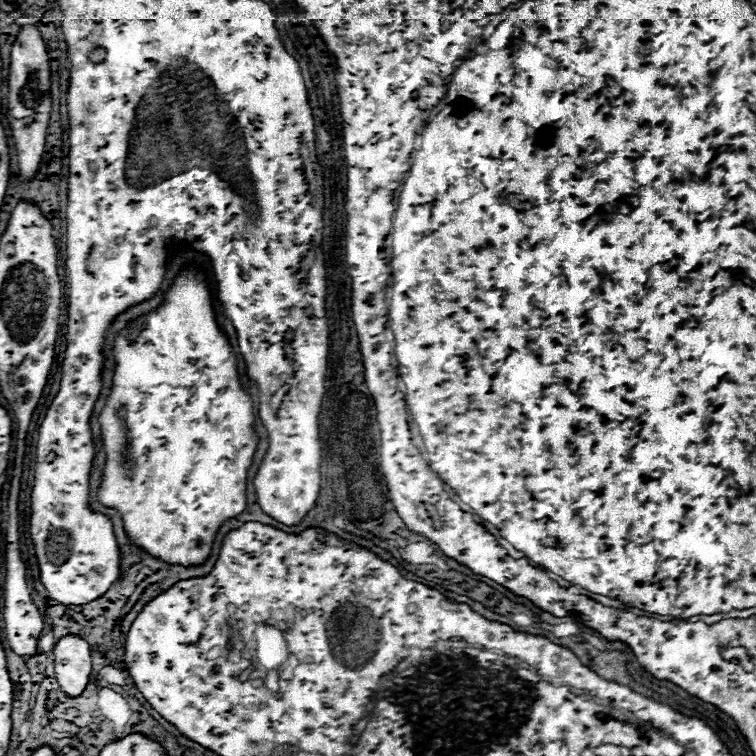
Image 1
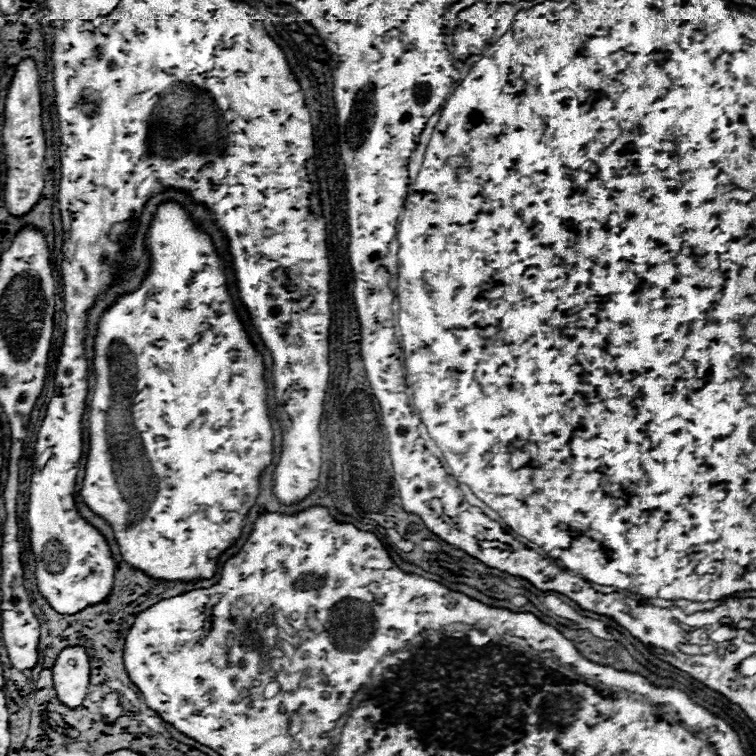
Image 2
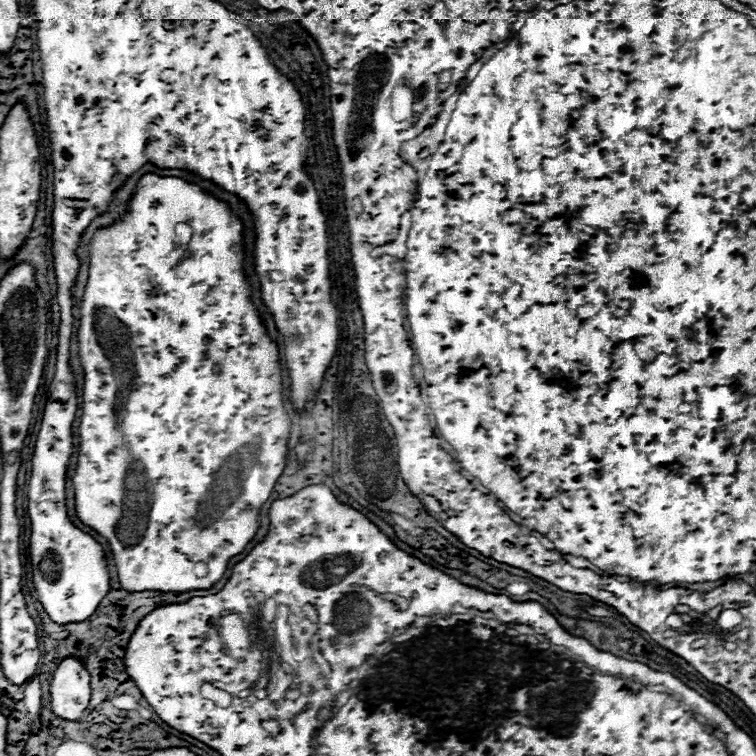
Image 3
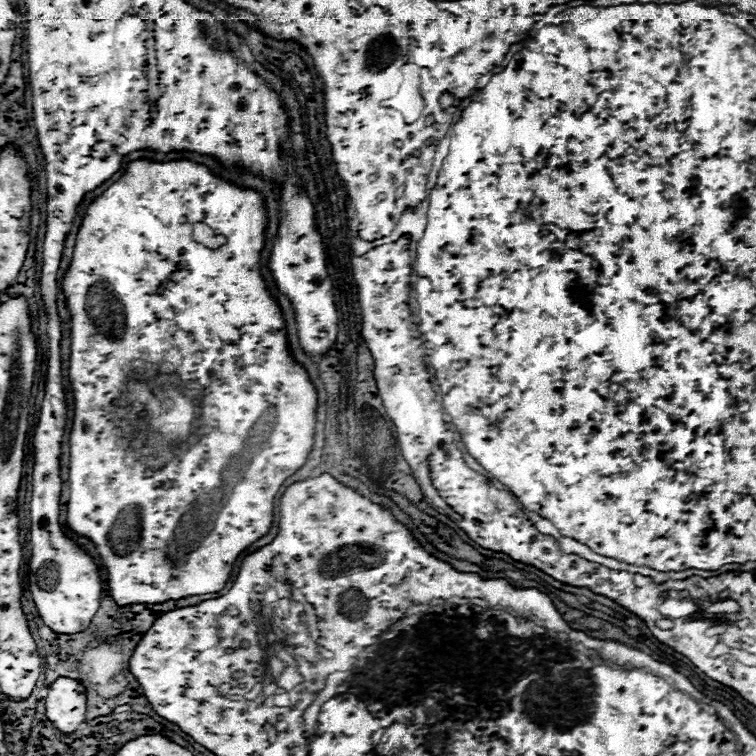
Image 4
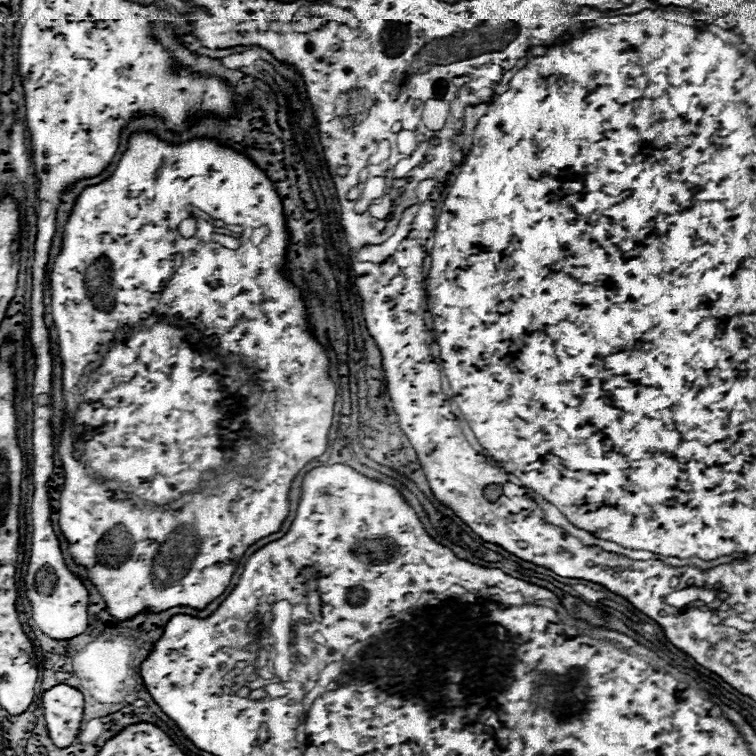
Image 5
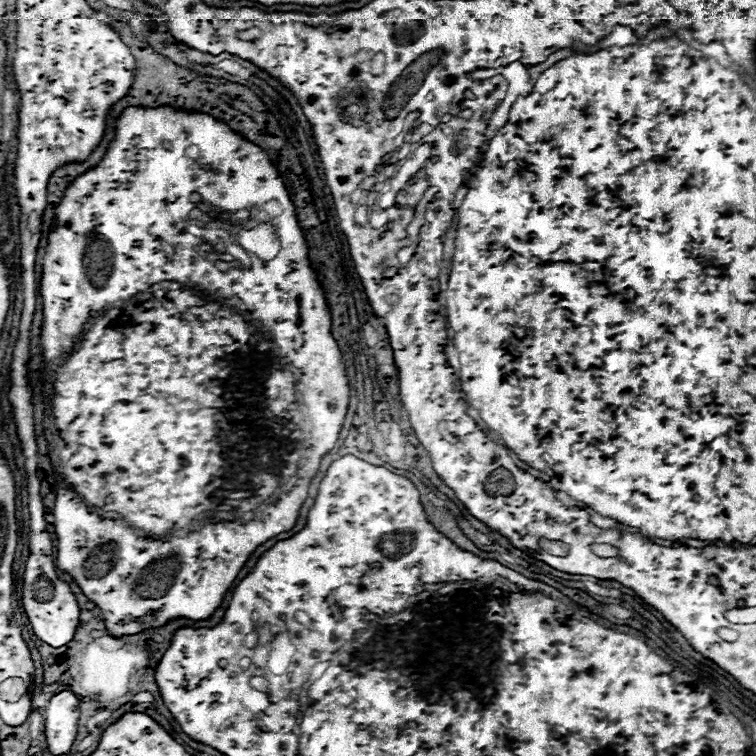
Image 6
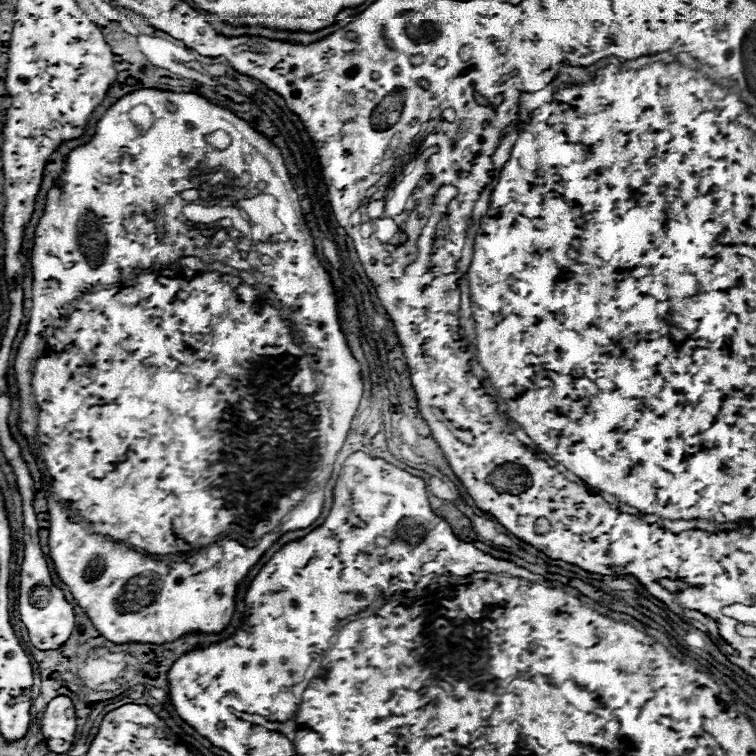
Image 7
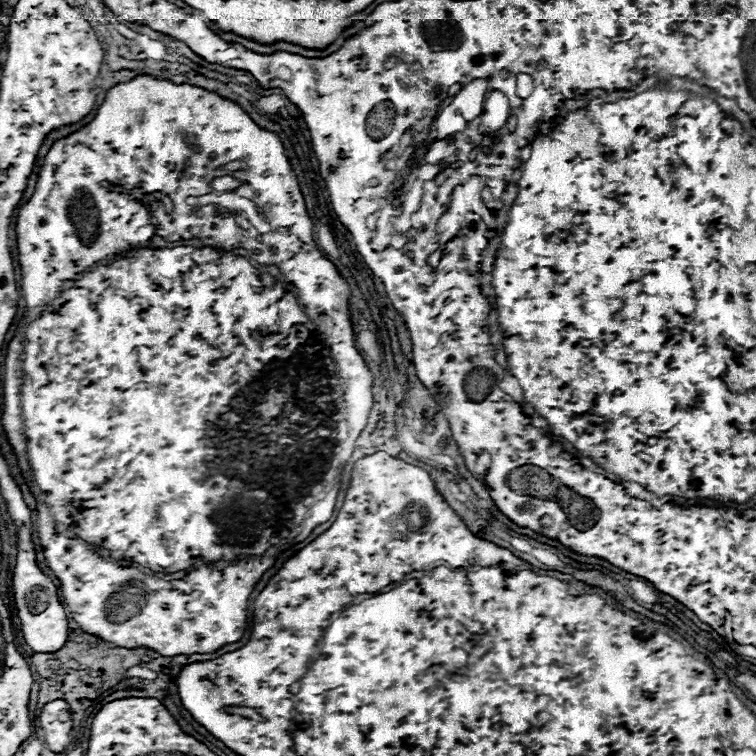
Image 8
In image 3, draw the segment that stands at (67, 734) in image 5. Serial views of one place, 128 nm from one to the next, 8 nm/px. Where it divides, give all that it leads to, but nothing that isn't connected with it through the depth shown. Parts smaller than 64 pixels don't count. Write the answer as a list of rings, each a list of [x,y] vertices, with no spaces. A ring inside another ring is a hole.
[[[66,658],[56,668],[50,684],[50,702],[52,712],[58,718],[70,722],[78,722],[82,718],[82,712],[90,702],[90,674],[78,660]]]

